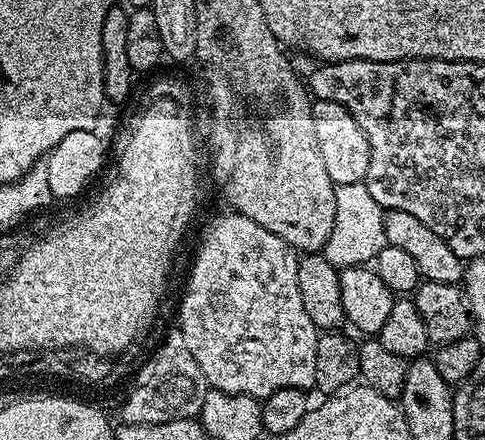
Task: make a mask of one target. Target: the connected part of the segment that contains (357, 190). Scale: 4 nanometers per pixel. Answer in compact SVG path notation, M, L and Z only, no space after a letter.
M364 182L336 185L334 202L334 230L330 230L330 238L322 250L326 262L333 264L337 270L371 265L388 242L384 230L385 209L374 202Z

